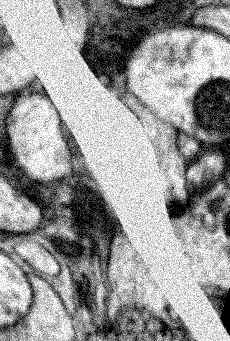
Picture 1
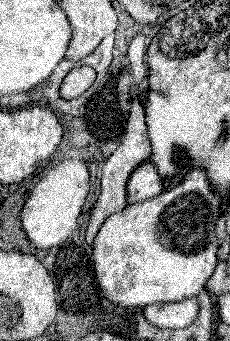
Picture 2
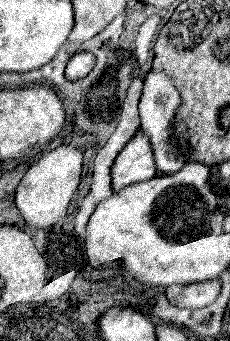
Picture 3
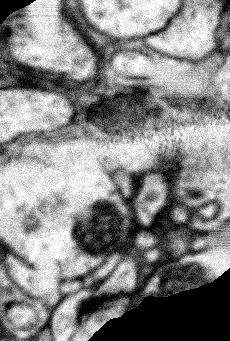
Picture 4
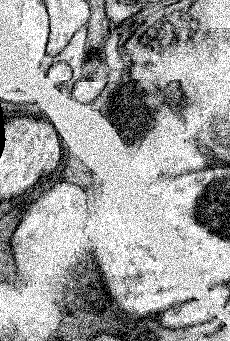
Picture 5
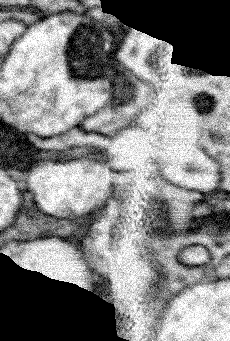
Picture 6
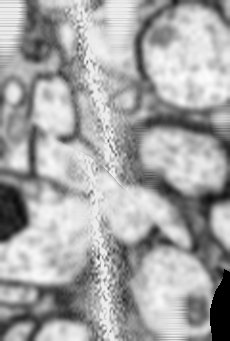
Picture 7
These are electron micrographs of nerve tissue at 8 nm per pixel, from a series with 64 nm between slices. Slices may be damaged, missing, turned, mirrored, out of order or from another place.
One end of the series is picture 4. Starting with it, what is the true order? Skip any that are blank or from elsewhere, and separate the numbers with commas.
4, 1, 5, 2, 3, 6, 7

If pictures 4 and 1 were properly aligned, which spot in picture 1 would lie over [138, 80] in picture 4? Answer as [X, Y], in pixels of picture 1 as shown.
[50, 251]

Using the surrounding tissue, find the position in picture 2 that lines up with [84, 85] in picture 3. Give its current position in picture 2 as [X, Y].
[84, 98]

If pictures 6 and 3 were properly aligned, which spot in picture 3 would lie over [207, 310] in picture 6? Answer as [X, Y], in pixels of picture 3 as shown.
[37, 38]

